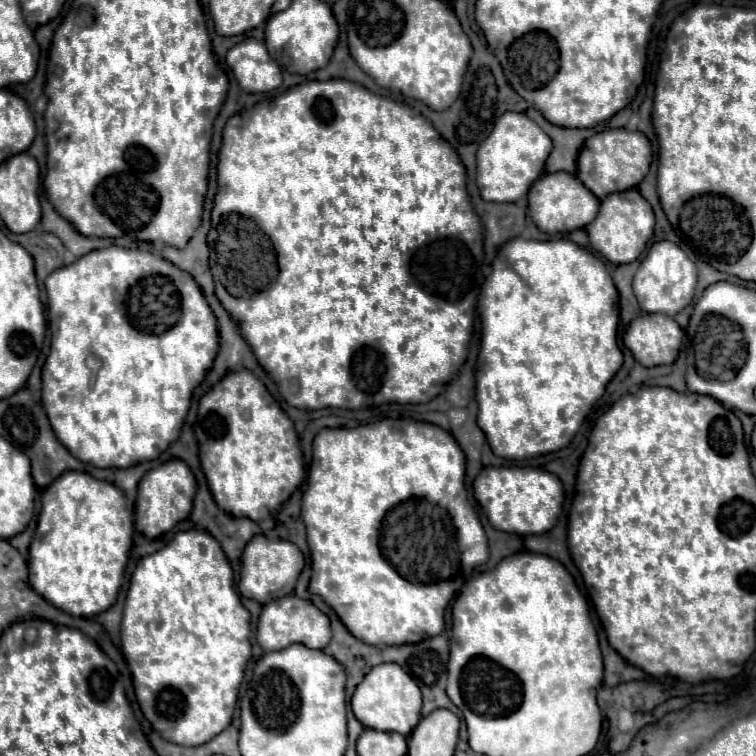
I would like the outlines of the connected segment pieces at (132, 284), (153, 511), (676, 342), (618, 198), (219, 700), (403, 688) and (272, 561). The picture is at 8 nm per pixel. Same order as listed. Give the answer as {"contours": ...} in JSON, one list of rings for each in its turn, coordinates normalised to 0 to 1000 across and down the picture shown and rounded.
{"contours":[[[[146,325],[135,331],[122,331],[114,339],[103,341],[98,349],[71,357],[61,368],[61,384],[63,384],[62,415],[69,439],[69,458],[56,489],[56,534],[61,540],[71,574],[93,595],[98,606],[130,619],[172,619],[185,611],[209,606],[228,585],[235,582],[238,566],[254,532],[254,519],[270,503],[272,492],[280,487],[283,474],[288,468],[288,423],[278,410],[265,378],[249,360],[238,357],[214,339],[188,333],[183,328],[175,331],[175,328]]],[[[225,608],[212,614],[209,619],[190,627],[183,640],[183,659],[180,659],[180,698],[193,712],[209,712],[217,704],[228,701],[230,693],[246,688],[254,677],[254,661],[259,653],[259,635],[246,611]]],[[[849,415],[833,426],[825,455],[849,484],[889,481],[902,455],[902,434],[881,415]]],[[[836,249],[799,262],[791,286],[786,288],[783,296],[775,299],[775,307],[783,328],[791,331],[799,341],[804,341],[810,349],[833,349],[854,328],[854,320],[865,310],[865,296],[868,291],[865,291],[862,272],[857,270],[857,265],[849,262],[849,257],[841,249]]],[[[249,701],[249,704],[235,704],[228,717],[222,722],[217,722],[214,728],[190,735],[172,767],[172,780],[167,788],[167,799],[164,799],[164,815],[161,815],[161,865],[172,881],[175,892],[179,919],[185,933],[187,940],[193,947],[193,952],[204,960],[204,966],[209,966],[214,971],[214,976],[238,984],[238,987],[267,987],[272,981],[278,981],[283,974],[288,974],[299,960],[304,960],[307,947],[310,947],[310,937],[312,937],[312,926],[315,926],[315,910],[317,902],[323,897],[323,886],[325,886],[325,876],[331,870],[331,810],[320,802],[317,788],[310,778],[310,757],[304,751],[302,738],[296,735],[288,714],[283,709],[278,709],[270,701]]],[[[526,878],[495,881],[474,905],[466,921],[466,942],[484,963],[526,968],[532,974],[540,974],[556,955],[556,937],[558,937],[558,915]]],[[[336,709],[320,733],[320,757],[315,780],[323,791],[333,791],[344,799],[352,799],[357,794],[386,786],[402,749],[405,738],[392,720],[381,714],[354,714],[352,709]]]]}

